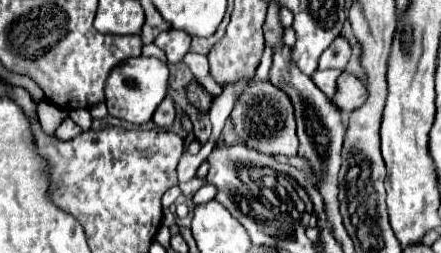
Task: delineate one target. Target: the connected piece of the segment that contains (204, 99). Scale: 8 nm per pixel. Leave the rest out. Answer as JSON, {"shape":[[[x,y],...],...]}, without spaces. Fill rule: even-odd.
{"shape":[[[191,84],[189,86],[189,100],[199,108],[199,110],[203,110],[203,112],[207,112],[207,108],[211,106],[211,102],[213,102],[213,96],[201,86],[201,84]]]}

